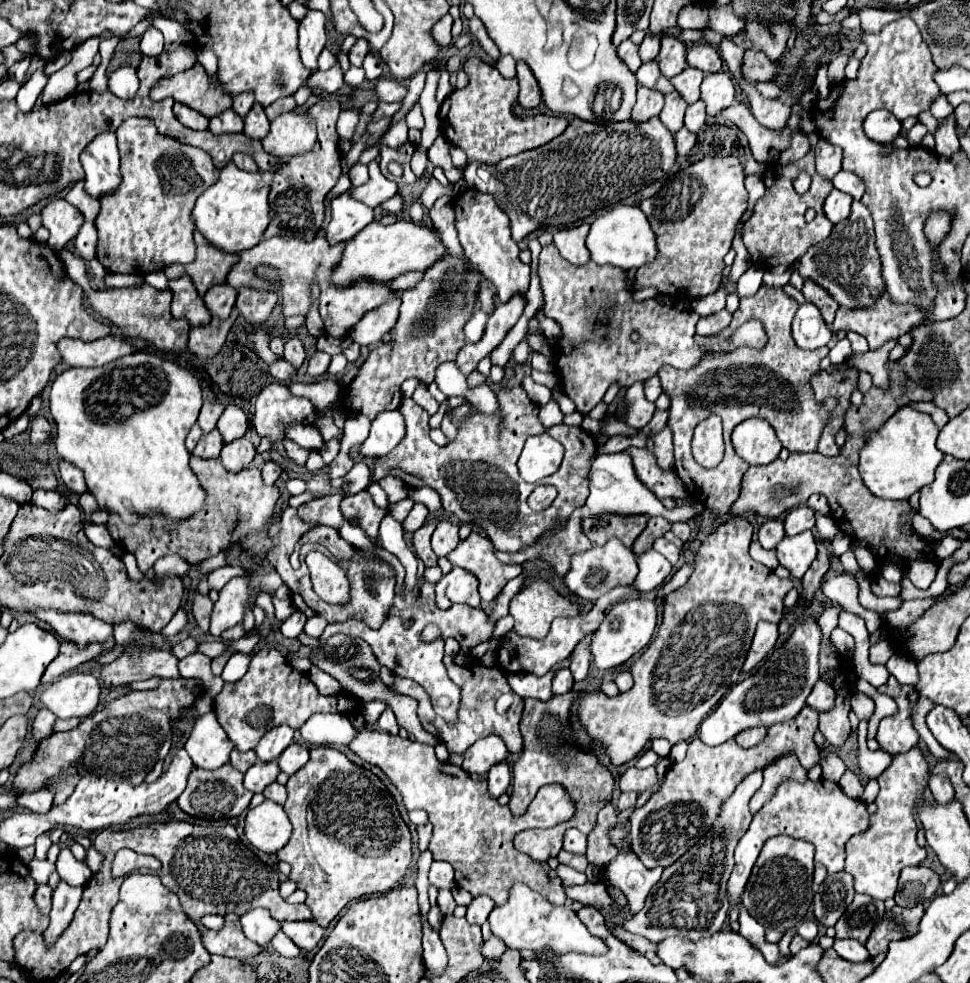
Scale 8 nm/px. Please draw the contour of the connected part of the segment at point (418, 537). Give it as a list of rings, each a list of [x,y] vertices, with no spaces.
[[[425,523],[419,531],[413,533],[413,547],[419,559],[423,559],[425,567],[437,565],[437,555],[431,549],[431,535],[435,531],[435,523]]]

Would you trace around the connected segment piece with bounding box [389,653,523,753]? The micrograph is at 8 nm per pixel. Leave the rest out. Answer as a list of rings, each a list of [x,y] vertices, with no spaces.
[[[461,653],[445,655],[443,663],[447,667],[449,679],[457,687],[461,687],[461,707],[459,707],[457,721],[453,721],[453,723],[447,723],[445,719],[441,719],[433,711],[427,693],[417,683],[413,683],[413,679],[395,677],[395,681],[393,681],[393,685],[389,685],[389,689],[397,695],[407,695],[407,697],[417,699],[417,703],[419,703],[417,715],[419,715],[419,721],[421,721],[423,729],[441,737],[449,751],[465,753],[467,747],[473,745],[477,739],[495,733],[505,741],[505,745],[511,753],[519,753],[523,749],[523,739],[521,739],[521,733],[519,733],[519,719],[521,719],[521,713],[523,713],[523,699],[517,697],[511,691],[511,687],[507,683],[507,675],[497,665],[493,669],[485,669],[477,659],[469,659],[467,655],[461,655]]]

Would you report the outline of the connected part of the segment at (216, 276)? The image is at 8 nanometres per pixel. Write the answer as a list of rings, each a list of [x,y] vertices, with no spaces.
[[[195,231],[197,259],[189,265],[169,265],[165,267],[167,279],[177,279],[181,275],[189,275],[203,297],[205,291],[217,283],[225,283],[229,269],[237,263],[237,255],[223,253],[215,245],[211,245],[199,231]]]

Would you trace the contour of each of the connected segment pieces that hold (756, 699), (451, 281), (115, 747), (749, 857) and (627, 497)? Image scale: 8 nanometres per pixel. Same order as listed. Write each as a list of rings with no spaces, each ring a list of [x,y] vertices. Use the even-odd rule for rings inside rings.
[[[813,617],[795,625],[793,633],[787,641],[777,647],[765,663],[747,679],[733,685],[719,701],[717,709],[713,709],[699,727],[699,739],[709,745],[721,745],[727,739],[735,737],[737,733],[751,729],[751,727],[771,727],[773,723],[793,719],[805,705],[807,695],[811,693],[813,685],[817,683],[819,675],[819,641],[821,629]]]
[[[445,253],[433,267],[429,267],[429,271],[425,271],[423,279],[415,287],[401,293],[401,315],[391,331],[391,341],[371,351],[357,377],[347,387],[343,407],[351,413],[363,413],[369,419],[375,419],[377,413],[391,407],[393,397],[395,407],[401,405],[401,383],[405,379],[419,377],[425,383],[431,383],[437,365],[455,361],[459,349],[465,345],[463,325],[473,315],[479,285],[481,273],[467,265],[463,259],[457,259],[449,253]],[[423,311],[433,311],[431,325],[423,323]]]
[[[161,679],[155,689],[131,691],[107,703],[101,711],[85,717],[77,729],[51,735],[37,747],[33,759],[21,767],[15,777],[19,791],[35,791],[41,787],[55,789],[55,803],[63,803],[79,779],[87,773],[111,775],[115,781],[129,777],[129,783],[139,785],[155,765],[155,755],[165,759],[171,747],[173,723],[181,719],[203,693],[199,679]]]
[[[787,779],[777,787],[775,795],[753,815],[753,821],[751,821],[747,833],[741,837],[741,841],[735,849],[735,869],[729,877],[727,891],[729,891],[731,899],[735,901],[735,905],[741,911],[741,917],[739,917],[741,929],[739,929],[739,933],[747,941],[751,941],[753,947],[757,947],[763,953],[767,963],[771,963],[771,965],[785,963],[787,957],[779,955],[777,945],[765,943],[765,927],[757,925],[757,921],[749,913],[745,913],[745,909],[741,905],[741,893],[745,889],[745,883],[747,883],[749,873],[751,873],[757,857],[759,857],[759,851],[761,851],[763,843],[769,837],[783,835],[783,833],[789,835],[789,837],[805,839],[805,841],[815,845],[815,863],[825,865],[825,869],[829,873],[839,873],[843,869],[843,861],[845,861],[845,843],[847,843],[847,839],[861,833],[861,831],[867,831],[867,829],[869,829],[869,813],[867,813],[865,803],[859,801],[859,799],[849,799],[837,783],[827,781],[827,779],[819,779],[817,783],[813,783],[811,779],[807,779],[805,783],[799,783],[795,779]]]
[[[627,451],[613,453],[613,455],[595,455],[595,459],[591,463],[589,485],[591,485],[591,505],[585,505],[585,517],[597,517],[597,515],[603,515],[603,513],[649,515],[649,517],[662,516],[672,524],[678,521],[688,522],[694,517],[699,517],[705,509],[705,505],[701,501],[691,496],[687,498],[684,505],[678,505],[672,510],[663,507],[661,501],[653,495],[653,491],[649,491],[641,483],[641,479],[637,479],[631,455]]]

